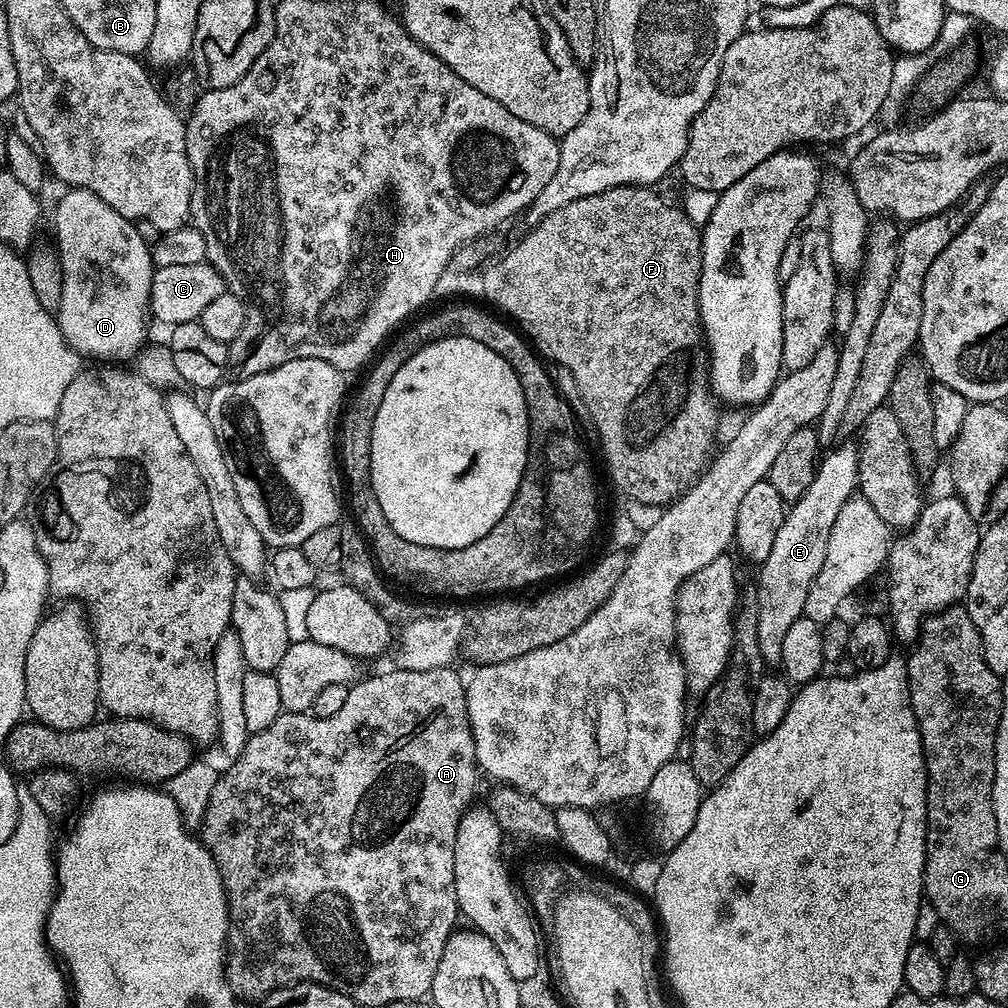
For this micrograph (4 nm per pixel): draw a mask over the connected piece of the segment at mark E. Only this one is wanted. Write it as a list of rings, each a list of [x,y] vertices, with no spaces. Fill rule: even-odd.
[[[837,443],[819,457],[810,486],[784,513],[784,521],[778,526],[778,535],[770,549],[770,558],[759,565],[760,589],[754,596],[758,606],[758,646],[769,665],[779,665],[782,638],[786,638],[790,625],[804,615],[806,594],[810,594],[810,586],[826,558],[830,526],[834,526],[838,510],[842,510],[844,503],[857,491],[859,479],[859,447],[855,443]]]

